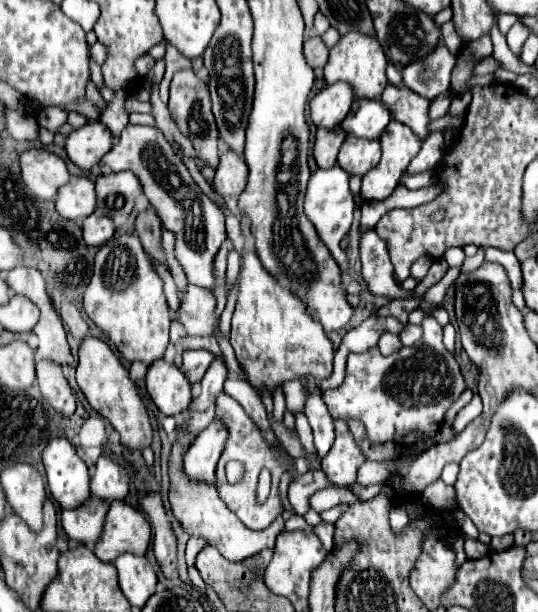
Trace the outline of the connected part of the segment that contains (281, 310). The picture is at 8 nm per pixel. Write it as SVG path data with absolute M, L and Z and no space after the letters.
M254 252L242 254L242 272L240 272L240 290L238 290L238 302L236 310L232 316L232 336L230 342L236 350L236 358L246 374L246 380L252 388L262 392L264 388L272 394L274 388L280 388L284 382L294 380L294 378L314 378L314 380L324 380L332 372L332 358L334 358L334 348L332 342L328 340L326 332L322 330L322 324L316 320L310 320L310 314L306 312L306 306L302 300L298 300L292 292L282 288L264 268L262 262Z

